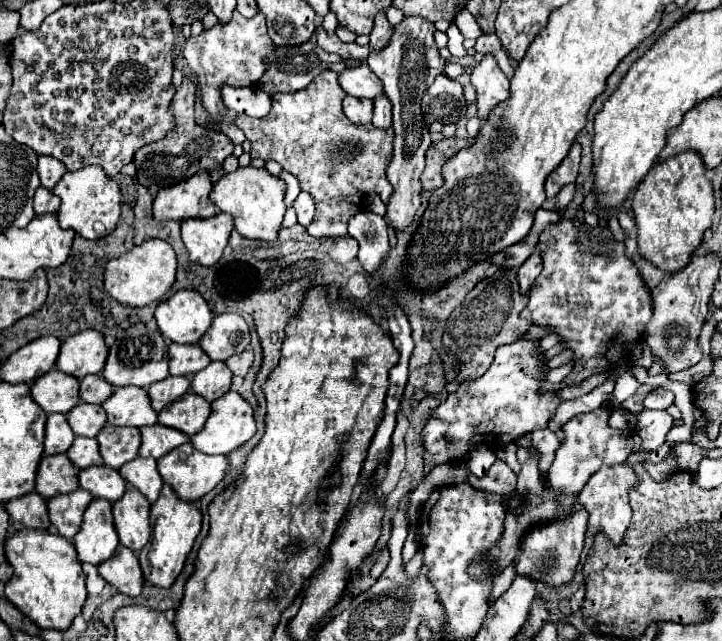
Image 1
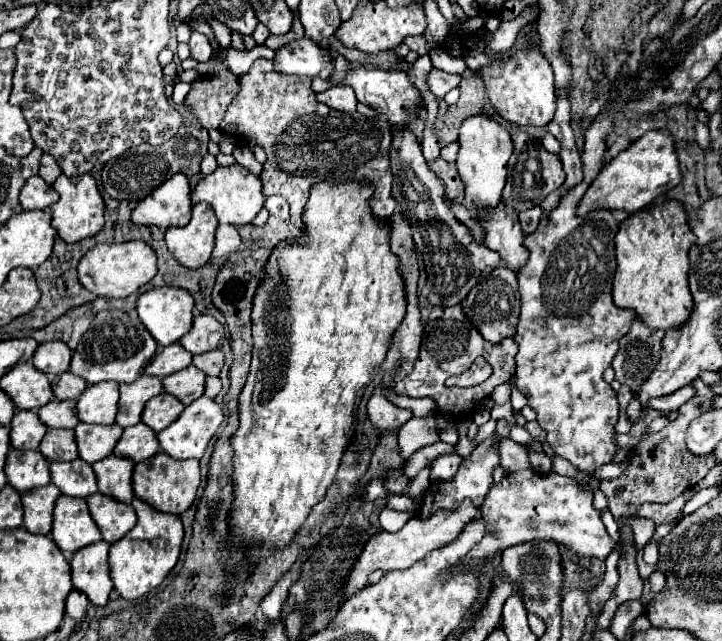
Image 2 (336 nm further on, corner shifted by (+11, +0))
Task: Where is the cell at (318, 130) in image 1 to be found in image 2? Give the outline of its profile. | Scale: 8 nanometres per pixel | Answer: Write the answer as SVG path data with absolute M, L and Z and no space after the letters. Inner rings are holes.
M256 59L248 73L240 77L240 93L230 103L224 123L220 131L226 135L242 137L246 143L260 145L268 159L262 165L260 179L264 183L264 195L282 195L290 203L290 221L294 227L304 229L302 225L302 209L308 201L310 187L318 181L366 181L376 187L374 197L370 199L370 207L378 217L390 217L396 209L396 201L392 199L392 175L388 167L388 143L392 143L390 123L382 117L364 117L360 113L342 113L334 111L328 105L316 103L316 95L310 89L310 77L306 75L280 75L272 69L272 61Z

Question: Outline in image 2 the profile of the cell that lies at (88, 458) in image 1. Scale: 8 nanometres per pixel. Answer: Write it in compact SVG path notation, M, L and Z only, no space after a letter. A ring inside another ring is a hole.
M48 429L42 443L40 453L48 461L72 461L78 457L74 429Z

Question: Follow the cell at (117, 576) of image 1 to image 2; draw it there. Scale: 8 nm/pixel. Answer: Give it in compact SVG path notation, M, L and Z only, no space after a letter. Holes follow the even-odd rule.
M98 541L88 547L82 547L74 553L72 565L72 583L82 591L92 605L106 605L112 591L110 571L108 571L108 549L110 543Z

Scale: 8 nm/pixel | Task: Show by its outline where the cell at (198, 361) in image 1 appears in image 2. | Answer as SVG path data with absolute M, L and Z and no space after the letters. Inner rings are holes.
M172 343L172 345L160 347L156 351L154 359L146 365L144 373L154 375L154 377L166 377L166 375L172 375L172 373L188 367L190 363L192 363L192 355L180 343Z

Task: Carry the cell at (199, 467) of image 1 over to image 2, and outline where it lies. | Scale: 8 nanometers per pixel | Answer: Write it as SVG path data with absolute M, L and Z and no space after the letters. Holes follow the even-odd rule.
M156 453L154 457L136 463L134 465L134 475L132 475L132 489L136 499L144 499L144 503L152 505L154 509L162 513L174 513L182 515L194 501L196 491L200 485L200 467L198 459L172 459L170 455Z

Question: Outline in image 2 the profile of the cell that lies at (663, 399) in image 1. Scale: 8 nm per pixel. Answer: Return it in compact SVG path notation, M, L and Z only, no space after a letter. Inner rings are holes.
M686 385L682 387L680 391L674 391L672 395L666 395L664 399L652 399L652 409L658 409L658 411L676 411L680 409L682 403L686 403L688 399L692 399L696 395L696 389L692 385Z

